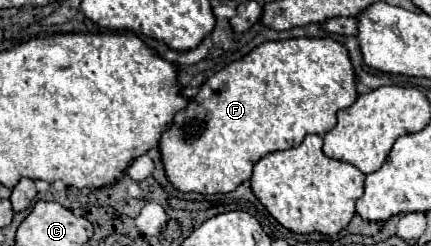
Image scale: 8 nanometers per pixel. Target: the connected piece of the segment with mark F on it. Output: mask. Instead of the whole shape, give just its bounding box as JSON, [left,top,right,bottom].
[160,38,358,194]

